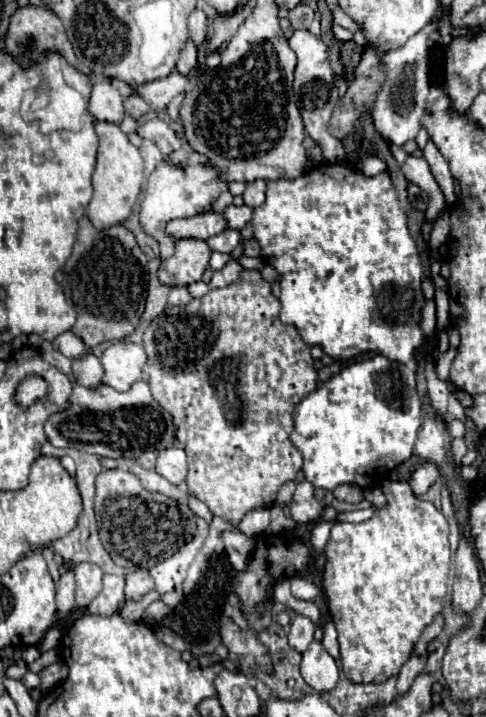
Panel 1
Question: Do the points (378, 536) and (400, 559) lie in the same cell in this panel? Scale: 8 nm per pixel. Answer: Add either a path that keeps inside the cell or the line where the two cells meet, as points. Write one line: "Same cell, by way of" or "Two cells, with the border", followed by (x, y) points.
Same cell, by way of (388, 546)

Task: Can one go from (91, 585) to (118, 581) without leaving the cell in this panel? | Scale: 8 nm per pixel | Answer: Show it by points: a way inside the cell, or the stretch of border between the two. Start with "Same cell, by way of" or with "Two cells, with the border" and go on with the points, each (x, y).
Two cells, with the border (84, 611), (88, 604), (102, 591), (103, 577), (105, 575)

